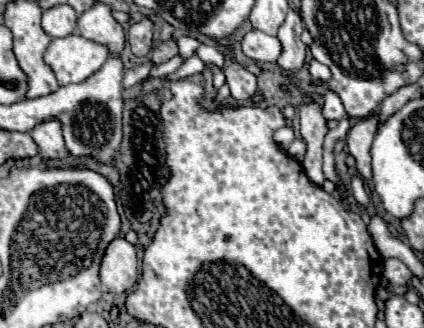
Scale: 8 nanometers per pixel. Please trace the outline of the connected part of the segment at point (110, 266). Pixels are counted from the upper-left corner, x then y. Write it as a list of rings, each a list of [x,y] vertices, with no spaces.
[[[118,236],[106,248],[102,268],[100,268],[100,282],[112,294],[122,294],[132,290],[136,280],[138,280],[136,246]]]

